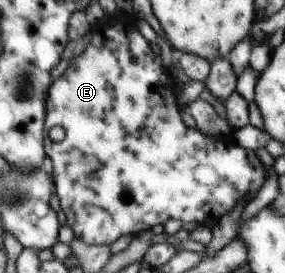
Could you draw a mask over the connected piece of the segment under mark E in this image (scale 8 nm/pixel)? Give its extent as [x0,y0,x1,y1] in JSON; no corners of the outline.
[44,18,267,246]

